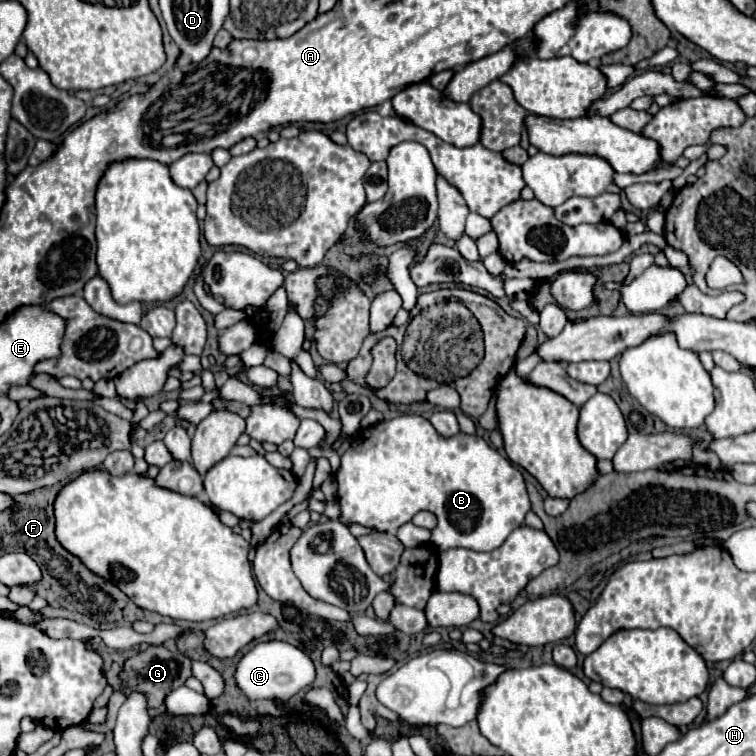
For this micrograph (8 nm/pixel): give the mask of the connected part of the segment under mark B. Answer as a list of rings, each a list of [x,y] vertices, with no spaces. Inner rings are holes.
[[[400,415],[366,429],[358,429],[352,435],[350,449],[342,455],[336,479],[340,485],[340,521],[344,525],[360,523],[384,533],[396,533],[396,529],[408,523],[418,511],[432,511],[438,517],[438,525],[432,531],[428,545],[438,551],[452,547],[492,551],[500,547],[516,527],[524,525],[524,515],[530,511],[524,477],[506,457],[502,457],[478,435],[458,433],[454,437],[442,437],[432,423],[420,415]]]

